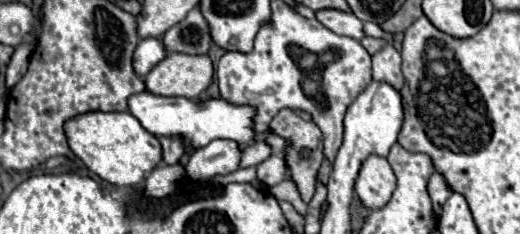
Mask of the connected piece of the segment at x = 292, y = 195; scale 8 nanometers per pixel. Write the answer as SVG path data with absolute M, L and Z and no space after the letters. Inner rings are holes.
M286 176L280 184L276 184L276 186L272 186L270 190L268 190L276 200L288 200L294 208L296 208L296 212L298 214L306 214L306 204L302 202L302 198L300 198L300 192L298 192L298 188L296 188L296 184L292 182L292 178L290 176Z

